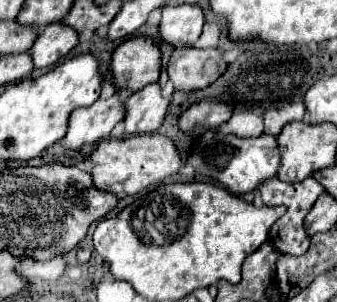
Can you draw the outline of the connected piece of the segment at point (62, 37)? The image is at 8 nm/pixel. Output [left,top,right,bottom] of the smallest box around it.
[30,21,78,69]

